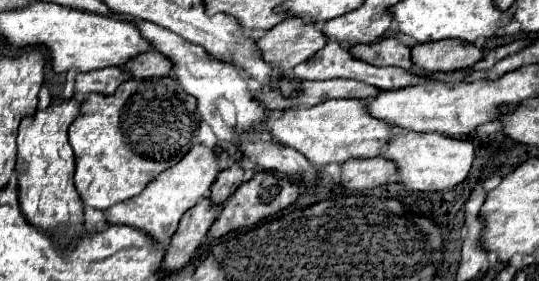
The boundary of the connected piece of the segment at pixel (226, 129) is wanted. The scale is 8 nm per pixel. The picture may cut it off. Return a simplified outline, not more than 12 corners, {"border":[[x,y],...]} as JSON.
{"border":[[131,20],[173,62],[219,140],[265,170],[317,168],[265,128],[267,108],[239,70],[153,22]]}

